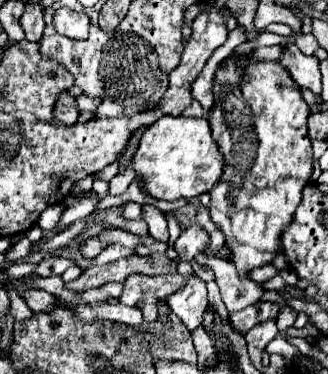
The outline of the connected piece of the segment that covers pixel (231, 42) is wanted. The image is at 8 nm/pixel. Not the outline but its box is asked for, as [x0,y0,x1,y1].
[191,27,247,119]

